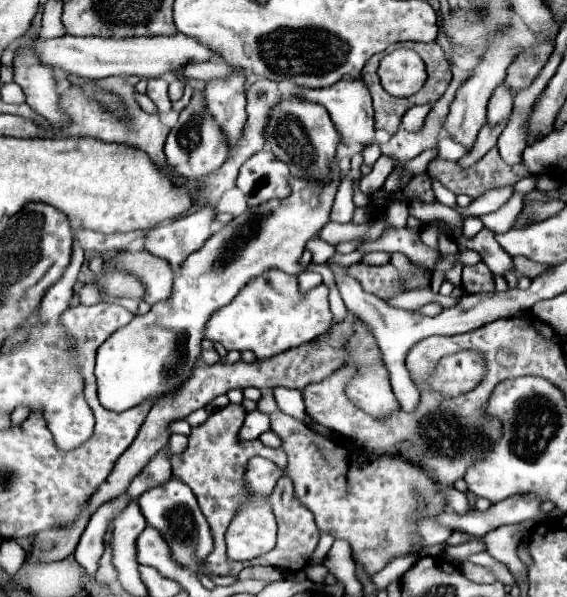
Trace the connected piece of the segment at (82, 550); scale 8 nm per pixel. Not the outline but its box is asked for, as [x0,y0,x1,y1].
[76,494,130,574]

